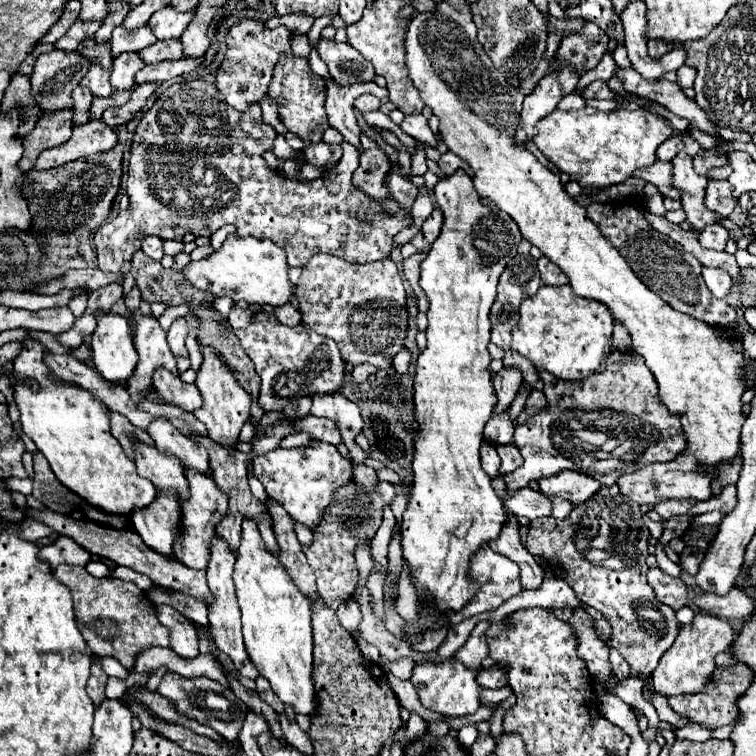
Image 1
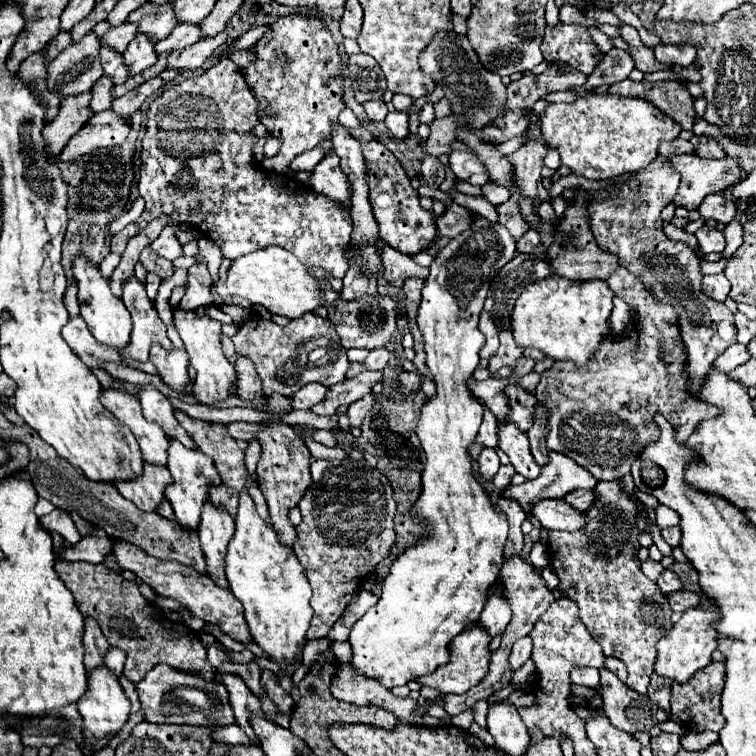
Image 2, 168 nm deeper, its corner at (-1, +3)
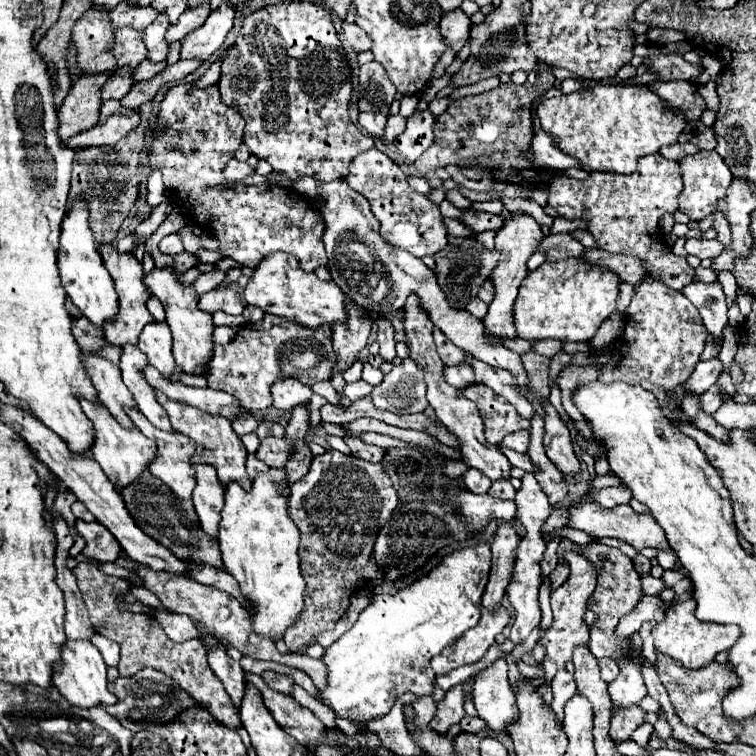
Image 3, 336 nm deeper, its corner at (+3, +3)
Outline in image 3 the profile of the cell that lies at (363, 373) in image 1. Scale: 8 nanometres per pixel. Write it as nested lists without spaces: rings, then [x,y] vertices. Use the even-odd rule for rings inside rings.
[[[377,317],[377,341],[381,345],[381,357],[385,361],[393,361],[395,359],[395,339],[393,339],[393,323],[383,319],[383,317]]]

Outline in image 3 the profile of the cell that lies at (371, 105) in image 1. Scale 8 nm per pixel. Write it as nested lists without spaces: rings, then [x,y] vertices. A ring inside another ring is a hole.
[[[377,111],[359,113],[359,125],[373,137],[383,137],[385,123],[387,123],[387,117],[383,113],[377,113]]]

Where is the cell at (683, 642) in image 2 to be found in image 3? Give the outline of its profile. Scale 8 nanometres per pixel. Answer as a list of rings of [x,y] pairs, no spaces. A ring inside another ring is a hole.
[[[693,599],[675,601],[667,609],[665,617],[653,629],[653,639],[655,639],[657,651],[673,657],[675,661],[685,665],[687,669],[701,669],[703,665],[711,663],[719,651],[731,649],[731,645],[735,645],[737,637],[741,637],[741,629],[737,629],[737,625],[699,621],[695,617],[695,601]]]

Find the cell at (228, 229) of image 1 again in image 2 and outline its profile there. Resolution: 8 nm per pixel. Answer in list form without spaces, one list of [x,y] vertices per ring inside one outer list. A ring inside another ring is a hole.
[[[195,263],[189,269],[189,281],[187,281],[187,291],[181,299],[181,303],[177,305],[177,309],[185,309],[185,311],[193,311],[201,305],[207,305],[213,301],[213,295],[209,291],[211,287],[211,275],[205,263]]]

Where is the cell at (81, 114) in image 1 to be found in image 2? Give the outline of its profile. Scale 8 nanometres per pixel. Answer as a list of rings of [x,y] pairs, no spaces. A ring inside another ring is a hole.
[[[101,77],[101,81],[97,81],[91,89],[91,111],[93,113],[101,113],[101,111],[107,111],[111,107],[111,89],[113,89],[113,83],[107,79],[107,77]]]

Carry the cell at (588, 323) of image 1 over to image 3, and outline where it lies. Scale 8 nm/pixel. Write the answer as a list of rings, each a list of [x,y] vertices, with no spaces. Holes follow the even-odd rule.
[[[583,259],[545,261],[535,271],[529,271],[519,287],[519,297],[515,301],[517,335],[527,341],[591,341],[599,325],[615,311],[619,285],[621,279],[617,273]]]

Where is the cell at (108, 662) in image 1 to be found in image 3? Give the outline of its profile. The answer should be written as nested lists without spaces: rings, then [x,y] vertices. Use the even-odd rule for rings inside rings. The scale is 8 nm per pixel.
[[[95,633],[95,635],[91,637],[91,643],[99,649],[99,653],[103,655],[103,661],[105,661],[107,665],[117,665],[117,663],[119,663],[119,645],[117,645],[115,641],[105,639],[103,635]]]

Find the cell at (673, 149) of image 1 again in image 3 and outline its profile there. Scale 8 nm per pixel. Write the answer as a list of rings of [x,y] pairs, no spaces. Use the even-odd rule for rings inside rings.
[[[675,143],[675,145],[667,145],[659,151],[663,157],[671,159],[671,161],[681,161],[681,157],[687,157],[691,153],[697,153],[697,147],[691,145],[691,143]]]

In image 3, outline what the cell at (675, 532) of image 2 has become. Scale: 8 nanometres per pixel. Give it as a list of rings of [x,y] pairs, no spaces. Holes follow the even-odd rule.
[[[669,549],[669,551],[659,551],[657,553],[657,561],[659,561],[659,565],[663,567],[663,569],[673,569],[675,567],[675,563],[677,563],[677,555]]]

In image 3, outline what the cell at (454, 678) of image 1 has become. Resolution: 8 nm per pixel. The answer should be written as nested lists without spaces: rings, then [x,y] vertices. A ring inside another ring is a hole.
[[[481,607],[481,621],[473,629],[465,631],[453,645],[449,645],[449,649],[433,657],[431,667],[435,675],[443,675],[451,669],[479,661],[495,643],[495,637],[509,625],[509,619],[511,615],[505,607],[497,607],[493,611]]]

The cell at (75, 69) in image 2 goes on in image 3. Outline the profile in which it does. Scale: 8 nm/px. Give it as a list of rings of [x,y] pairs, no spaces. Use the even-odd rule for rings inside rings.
[[[89,9],[81,15],[81,19],[73,27],[73,45],[77,45],[77,63],[85,73],[101,73],[117,67],[117,59],[113,57],[113,35],[115,29],[109,25],[109,13],[101,9]]]

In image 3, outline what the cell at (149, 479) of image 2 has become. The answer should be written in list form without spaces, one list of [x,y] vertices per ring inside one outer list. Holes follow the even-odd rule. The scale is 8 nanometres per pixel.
[[[79,397],[79,403],[81,403],[81,409],[85,411],[87,419],[93,423],[93,433],[95,433],[93,447],[91,447],[93,459],[101,465],[101,469],[105,471],[105,475],[117,489],[129,485],[133,479],[137,479],[141,475],[141,471],[145,467],[149,467],[149,461],[155,457],[153,441],[149,441],[135,425],[129,429],[119,425],[119,421],[103,405],[95,405],[83,397]]]

